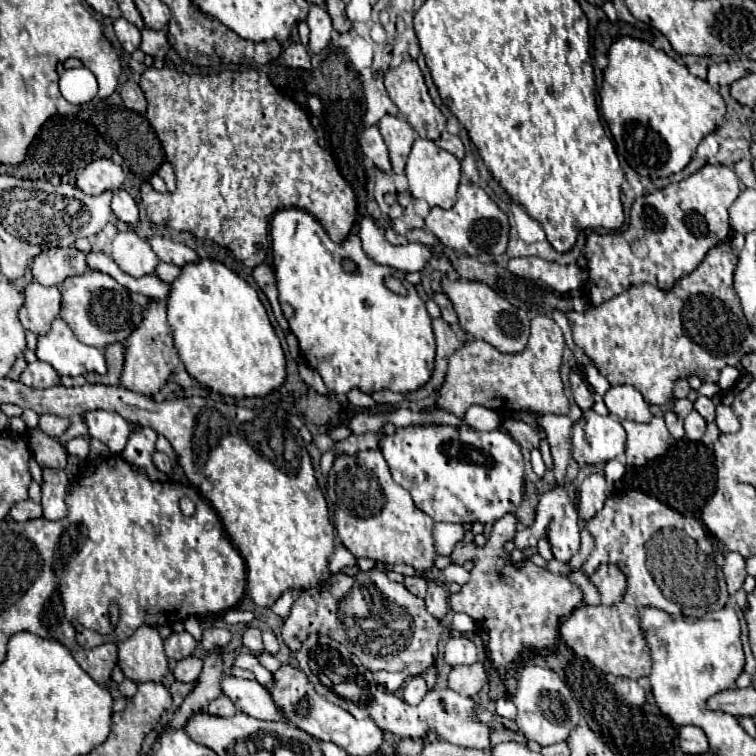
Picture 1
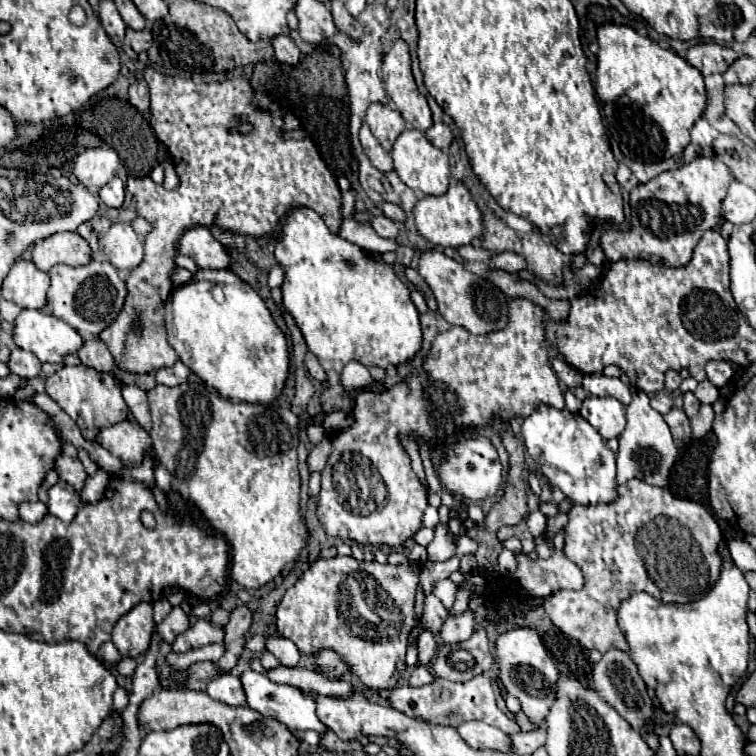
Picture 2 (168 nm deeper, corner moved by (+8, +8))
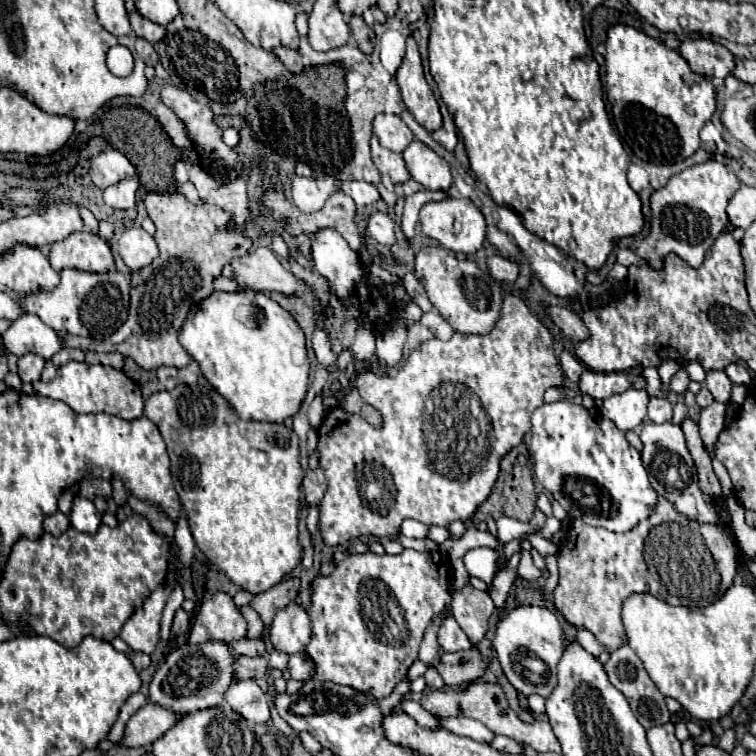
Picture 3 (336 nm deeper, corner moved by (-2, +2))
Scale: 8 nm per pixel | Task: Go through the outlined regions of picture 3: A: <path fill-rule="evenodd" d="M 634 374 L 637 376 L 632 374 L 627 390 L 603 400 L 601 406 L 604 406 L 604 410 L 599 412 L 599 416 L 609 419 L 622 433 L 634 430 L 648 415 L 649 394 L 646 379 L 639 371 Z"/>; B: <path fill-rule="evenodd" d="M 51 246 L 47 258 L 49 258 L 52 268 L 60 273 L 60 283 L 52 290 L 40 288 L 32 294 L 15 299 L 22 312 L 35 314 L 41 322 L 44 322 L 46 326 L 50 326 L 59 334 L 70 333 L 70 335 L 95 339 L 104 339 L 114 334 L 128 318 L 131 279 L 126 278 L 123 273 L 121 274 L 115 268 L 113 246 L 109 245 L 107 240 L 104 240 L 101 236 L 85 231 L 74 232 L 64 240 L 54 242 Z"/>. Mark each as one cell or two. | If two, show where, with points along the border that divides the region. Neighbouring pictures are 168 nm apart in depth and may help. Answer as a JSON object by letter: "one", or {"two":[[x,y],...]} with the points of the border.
{"A":"one","B":{"two":[[114,267],[112,266],[103,273],[83,271],[74,267],[66,267],[58,272]]}}

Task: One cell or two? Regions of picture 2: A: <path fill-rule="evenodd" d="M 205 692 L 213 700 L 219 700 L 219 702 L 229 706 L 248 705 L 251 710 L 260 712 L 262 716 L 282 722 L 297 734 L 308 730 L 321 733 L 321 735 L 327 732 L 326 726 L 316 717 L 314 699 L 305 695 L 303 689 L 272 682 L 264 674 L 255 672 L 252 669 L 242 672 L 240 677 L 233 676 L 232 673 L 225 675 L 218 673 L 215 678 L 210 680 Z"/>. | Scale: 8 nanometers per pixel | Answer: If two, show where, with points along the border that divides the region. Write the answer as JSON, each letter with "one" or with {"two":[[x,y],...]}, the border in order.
{"A":{"two":[[239,677],[238,679],[247,704]]}}

